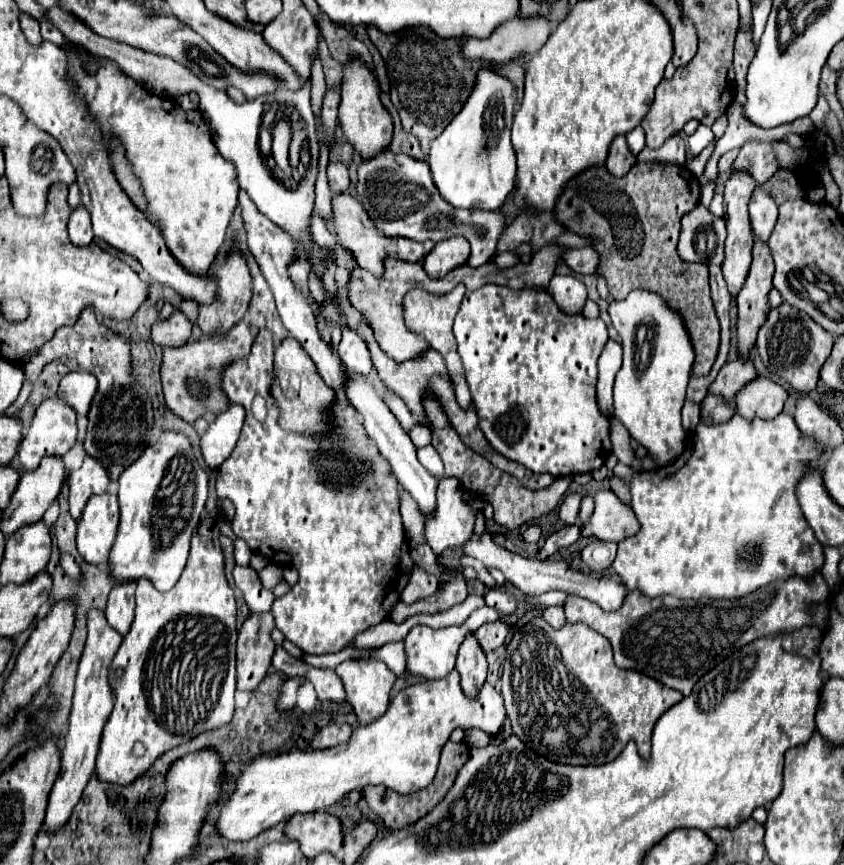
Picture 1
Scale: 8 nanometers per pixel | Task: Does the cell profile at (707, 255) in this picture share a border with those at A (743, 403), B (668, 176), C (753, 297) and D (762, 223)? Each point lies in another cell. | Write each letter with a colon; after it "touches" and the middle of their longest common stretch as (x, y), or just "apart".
A: apart
B: touches (678, 241)
C: apart
D: apart

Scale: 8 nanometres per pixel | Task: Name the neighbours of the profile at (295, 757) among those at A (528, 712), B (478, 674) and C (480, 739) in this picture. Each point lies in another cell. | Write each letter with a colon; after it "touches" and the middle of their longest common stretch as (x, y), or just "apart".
A: touches (503, 700)
B: touches (463, 690)
C: touches (480, 729)

